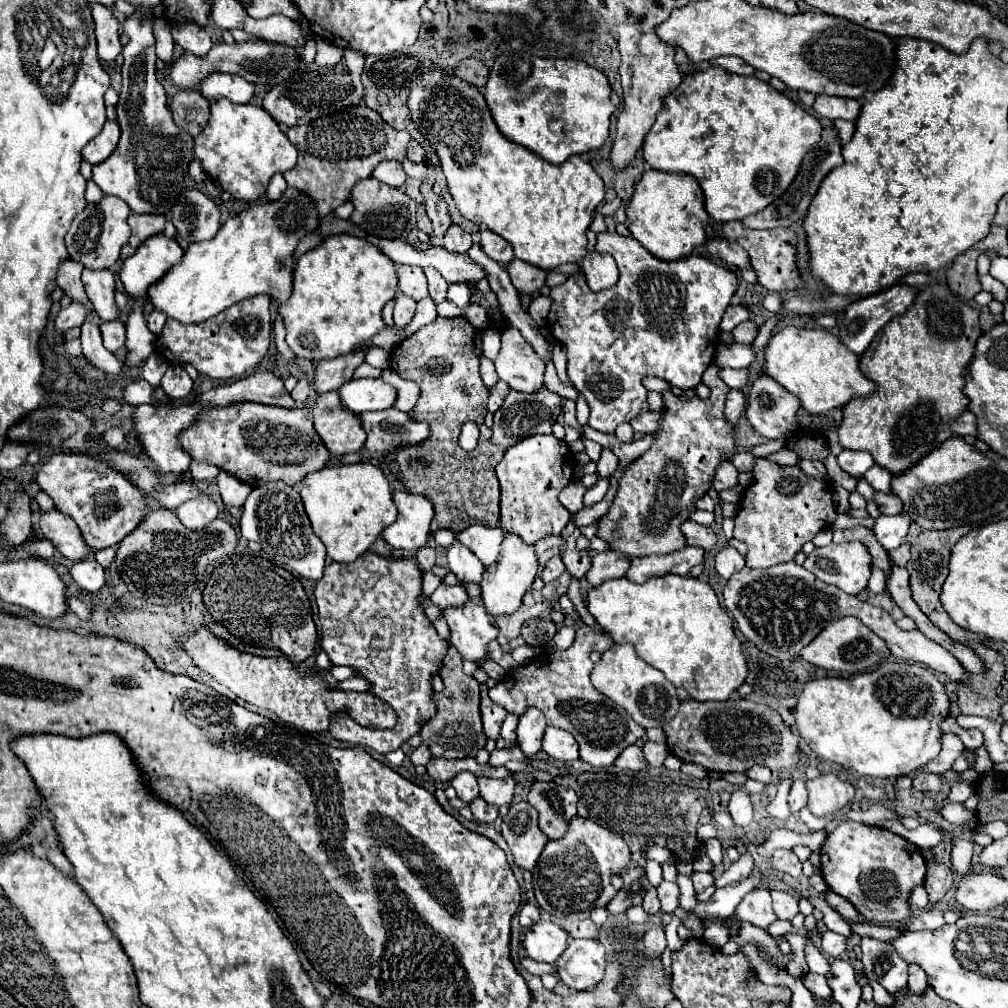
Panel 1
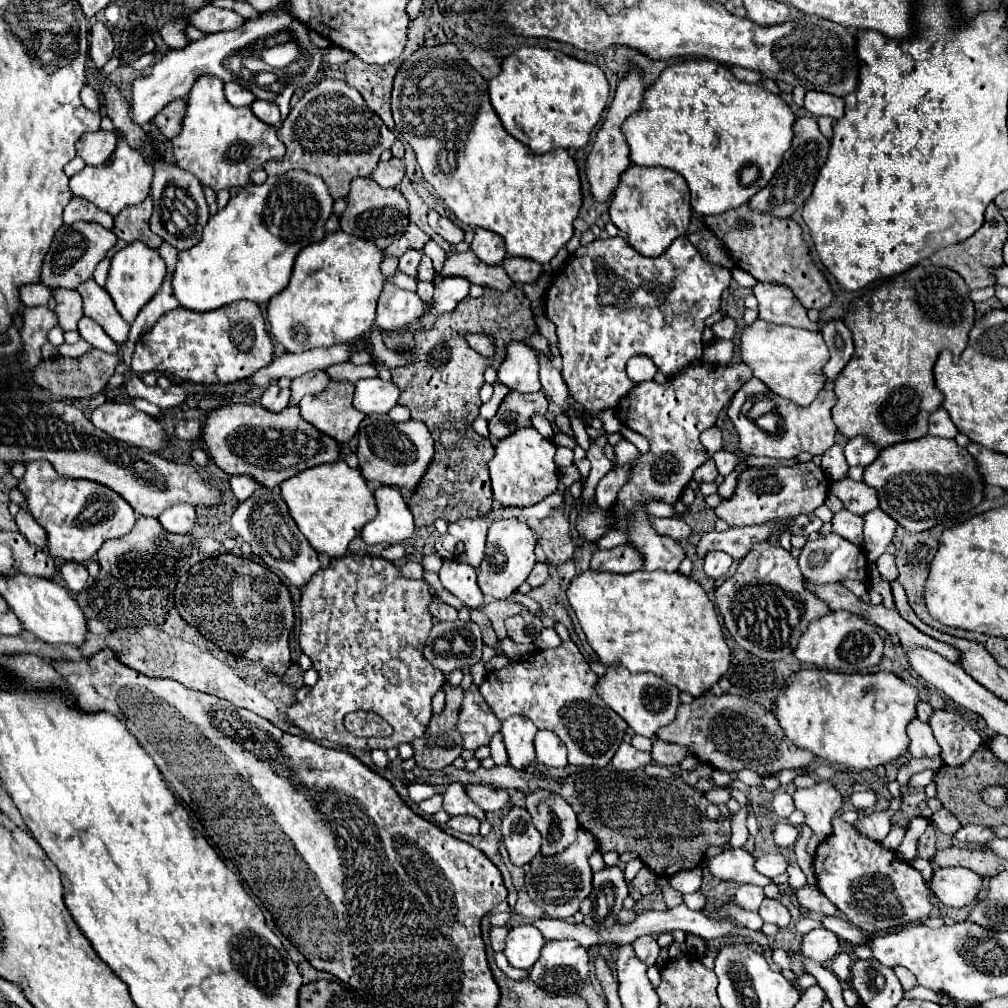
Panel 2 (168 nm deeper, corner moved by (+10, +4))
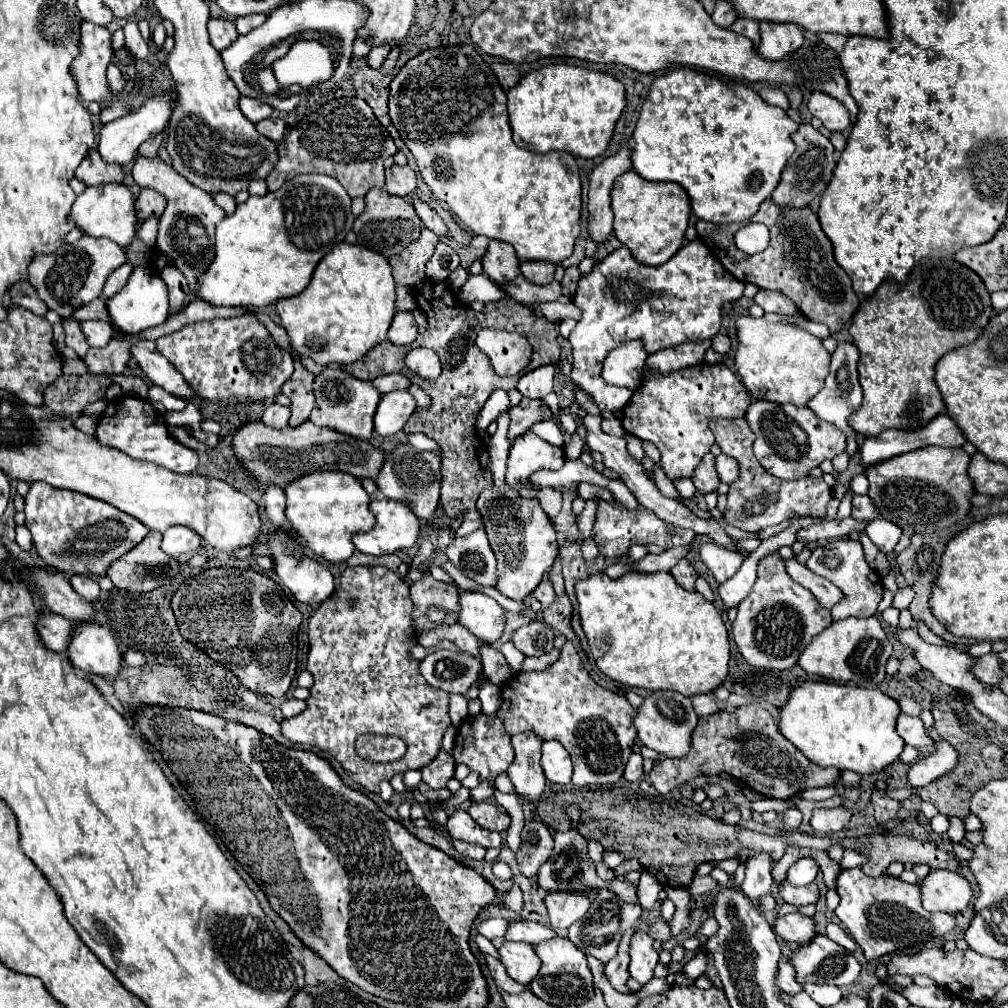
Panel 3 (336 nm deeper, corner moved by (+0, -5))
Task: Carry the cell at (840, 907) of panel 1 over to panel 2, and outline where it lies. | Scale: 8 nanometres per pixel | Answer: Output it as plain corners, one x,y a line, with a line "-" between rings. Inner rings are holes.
806,886
806,888
796,890
796,898
798,898
800,906
804,906
806,910
812,910
816,914
822,914
822,916
828,914
828,916
832,916
832,914
838,912
838,908
814,886

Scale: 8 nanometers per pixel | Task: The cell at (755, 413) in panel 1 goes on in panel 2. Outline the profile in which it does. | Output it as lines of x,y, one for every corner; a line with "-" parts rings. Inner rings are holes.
752,378
748,380
738,392
736,396
732,398
730,406
728,406
728,418
732,420
734,428
738,430
738,436
740,436
740,442
736,444
736,450
744,452
744,454
754,454
754,456
768,456
768,458
778,458
778,460
790,460
790,458
796,458
800,452
810,452
810,454
824,454
832,444
834,444
834,436
838,432
838,428
834,426
832,422
832,408
836,404
836,394
832,390
834,386
828,384
820,390
818,398
806,406
806,408
800,408
796,404
792,404
790,400
786,398
780,398
776,396
772,390
768,390
758,378
-
752,396
766,396
770,400
776,402
778,406
778,412
782,416
782,428
778,434
768,434
764,430
760,430
750,418
746,418
742,414
742,404
752,398

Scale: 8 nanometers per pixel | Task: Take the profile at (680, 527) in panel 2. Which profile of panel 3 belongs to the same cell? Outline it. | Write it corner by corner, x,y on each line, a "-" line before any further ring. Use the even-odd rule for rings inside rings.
600,501
598,503
598,511
596,511
596,523
592,529
592,539
596,541
600,555
608,558
617,558
626,554
630,549
630,545
638,543
638,545
648,545
648,543
656,543
662,549
670,549
670,547
686,547
692,543
694,539
694,531
690,529
682,529
682,527
674,527
662,519
658,519
650,509
626,509
620,503
606,503

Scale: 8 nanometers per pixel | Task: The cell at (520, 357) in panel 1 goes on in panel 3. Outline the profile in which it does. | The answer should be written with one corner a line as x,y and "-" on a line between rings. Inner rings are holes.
542,365
534,371
528,371
526,375
520,377
516,389
528,397
528,399
542,399
548,393
552,393
552,383
554,383
554,365

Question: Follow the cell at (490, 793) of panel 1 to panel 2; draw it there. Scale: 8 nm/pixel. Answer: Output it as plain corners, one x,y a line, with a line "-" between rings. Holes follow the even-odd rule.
468,786
466,794
470,796
470,800
474,804
484,808
484,812
498,812
510,800
508,792
502,788
496,788
496,786

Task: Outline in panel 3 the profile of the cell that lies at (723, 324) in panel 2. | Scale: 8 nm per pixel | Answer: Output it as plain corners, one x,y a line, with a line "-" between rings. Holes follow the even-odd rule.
718,333
718,335
714,335
714,337
712,337
712,347
714,347
718,353
726,355
726,353
730,353
730,349
732,349
732,341
730,341
730,337
728,337
728,335

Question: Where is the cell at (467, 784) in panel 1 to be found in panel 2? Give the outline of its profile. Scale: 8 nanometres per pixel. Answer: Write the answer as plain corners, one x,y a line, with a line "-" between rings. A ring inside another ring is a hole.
450,784
444,790
444,802
442,808
450,814
450,816
474,816
480,822
486,820
486,814
482,808
478,808
474,802
470,802
470,798
466,798
466,790
462,784

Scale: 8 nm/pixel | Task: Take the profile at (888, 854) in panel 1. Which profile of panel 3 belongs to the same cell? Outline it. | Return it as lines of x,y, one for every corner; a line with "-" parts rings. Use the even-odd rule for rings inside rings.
852,867
840,871
836,879
836,891
840,895
836,915
846,933
862,947
868,961
874,961
886,953
924,945
926,941
942,937
954,929
954,915
928,913
922,907
918,883
912,885
890,875
868,877
860,867

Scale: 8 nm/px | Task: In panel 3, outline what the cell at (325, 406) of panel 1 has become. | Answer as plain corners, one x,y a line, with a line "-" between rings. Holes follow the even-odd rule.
328,367
314,379
314,395
316,395
316,405
310,413
310,421
314,425
328,427
338,433
358,437
364,441
372,439
372,429
374,429
372,417
374,417
376,405
380,401
380,393
370,381
356,379
356,377
348,375
346,371
342,371
340,367
338,369

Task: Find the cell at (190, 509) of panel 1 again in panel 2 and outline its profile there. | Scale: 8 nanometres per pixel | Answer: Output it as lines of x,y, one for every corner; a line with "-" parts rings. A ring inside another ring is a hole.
178,504
178,506
164,510
158,520
160,520
160,524
164,526
166,532
188,534
196,524
196,510
192,506

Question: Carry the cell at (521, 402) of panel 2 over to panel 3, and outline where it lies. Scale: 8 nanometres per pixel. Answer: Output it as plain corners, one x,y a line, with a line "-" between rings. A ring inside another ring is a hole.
526,397
516,407
512,407
508,413
510,413
510,429
508,429
510,441
530,431
534,423
552,417
552,411
548,405
544,405
542,401
530,401

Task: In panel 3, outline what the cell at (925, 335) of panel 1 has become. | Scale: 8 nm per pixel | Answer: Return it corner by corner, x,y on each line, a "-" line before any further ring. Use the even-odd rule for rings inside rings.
922,259
910,273
908,283
882,283
876,293
858,307
850,325
852,341
860,347
858,373
864,391
860,409
848,417
850,427
864,437
874,437
884,429
920,429
922,425
928,425
932,417
940,415
946,407
934,383
936,363
948,351
974,343
984,331
990,315
990,293
980,277
952,259

